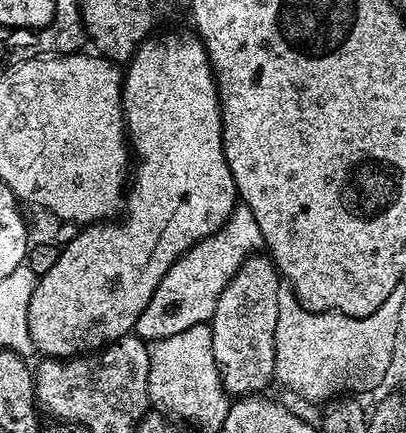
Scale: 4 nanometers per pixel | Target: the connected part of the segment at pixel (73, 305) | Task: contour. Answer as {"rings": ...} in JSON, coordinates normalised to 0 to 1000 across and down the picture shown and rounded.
{"rings":[[[399,79],[362,85],[330,120],[305,162],[305,187],[300,192],[300,249],[305,256],[305,279],[315,303],[318,326],[325,330],[325,346],[350,356],[350,376],[340,383],[340,404],[328,404],[325,427],[315,439],[315,464],[305,485],[313,485],[310,513],[293,522],[281,517],[222,517],[209,524],[204,540],[192,540],[160,570],[145,575],[138,610],[118,628],[108,628],[79,674],[79,702],[69,702],[69,767],[79,776],[79,794],[96,820],[118,827],[187,827],[209,822],[224,813],[239,813],[256,799],[268,799],[288,781],[303,781],[323,769],[335,748],[337,732],[360,711],[374,679],[394,656],[401,637],[416,619],[448,587],[473,575],[498,550],[510,550],[515,540],[534,536],[562,508],[569,487],[576,485],[589,464],[586,436],[571,416],[571,397],[562,388],[562,370],[552,360],[547,339],[547,242],[537,236],[537,199],[527,189],[527,159],[517,152],[517,141],[507,127],[507,113],[498,106],[498,90],[468,79]]]}

